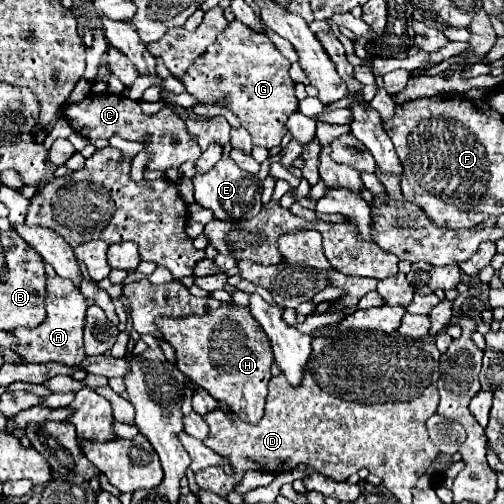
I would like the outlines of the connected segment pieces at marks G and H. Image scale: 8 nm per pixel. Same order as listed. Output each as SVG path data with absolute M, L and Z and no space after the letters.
M234 20L218 36L218 40L212 46L208 46L208 52L204 52L204 56L200 56L200 60L196 60L192 68L188 68L188 72L180 78L180 82L186 86L186 92L198 98L200 102L210 104L218 98L224 98L228 102L228 108L240 118L242 128L250 132L252 142L256 146L270 150L272 146L280 146L284 134L288 132L286 120L290 114L298 110L298 100L294 96L294 82L288 76L288 68L290 68L290 62L276 50L276 46L264 34L258 34L248 26L244 26L242 22Z
M222 302L220 308L204 316L156 318L156 328L176 352L176 368L196 386L208 390L216 400L224 402L240 420L256 424L264 416L270 366L274 362L268 336L246 306Z

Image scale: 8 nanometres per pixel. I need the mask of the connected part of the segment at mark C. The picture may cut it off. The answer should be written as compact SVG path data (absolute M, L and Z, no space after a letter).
M102 92L102 94L90 94L86 96L82 102L78 104L64 104L62 108L64 118L68 118L70 126L82 136L82 138L112 138L112 136L120 136L124 140L136 140L142 142L144 136L150 136L150 154L152 154L152 162L150 162L150 170L168 170L168 168L178 168L180 164L192 160L196 162L200 158L200 148L196 144L196 136L192 136L186 130L184 120L170 108L162 108L160 112L156 112L154 116L146 116L140 110L140 104L130 100L124 94L110 94L110 92Z

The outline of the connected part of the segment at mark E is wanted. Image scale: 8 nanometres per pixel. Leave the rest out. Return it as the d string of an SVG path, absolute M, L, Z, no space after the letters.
M222 156L220 162L216 162L214 168L210 168L210 172L196 174L192 178L192 182L194 182L194 198L196 198L196 202L200 206L204 206L204 208L210 208L218 220L236 222L236 220L242 220L242 218L252 218L262 208L262 200L260 200L262 182L258 180L258 176L244 172L228 156Z

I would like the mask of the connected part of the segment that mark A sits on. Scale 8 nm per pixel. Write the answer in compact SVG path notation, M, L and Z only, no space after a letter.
M60 276L46 278L46 320L36 328L14 328L10 334L16 336L16 348L12 348L24 362L64 362L68 366L78 366L86 354L82 344L84 316L86 316L86 298L82 292Z

